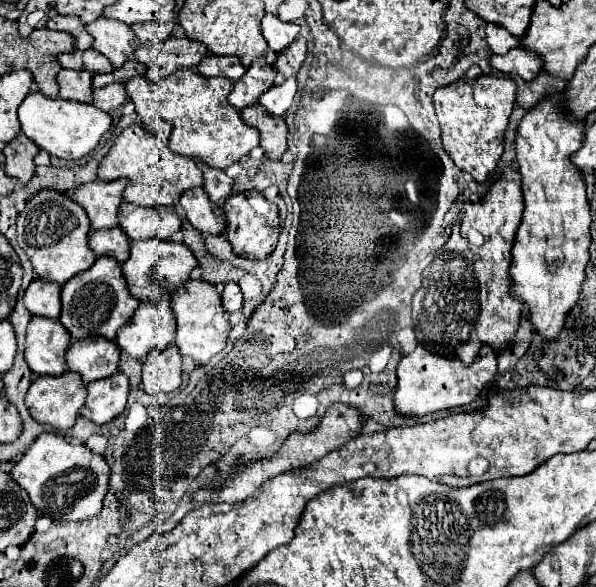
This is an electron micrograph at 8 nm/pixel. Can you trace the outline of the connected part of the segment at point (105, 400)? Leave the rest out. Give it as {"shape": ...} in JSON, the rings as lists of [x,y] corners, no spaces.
{"shape":[[[115,372],[109,378],[87,384],[85,406],[91,410],[91,422],[101,426],[117,418],[125,410],[127,396],[129,396],[129,380],[123,372]]]}

